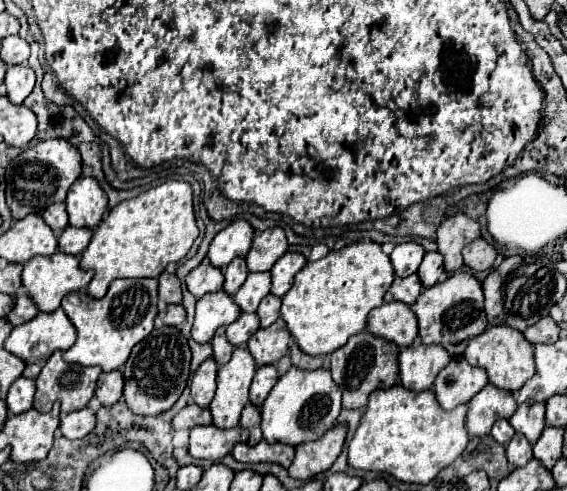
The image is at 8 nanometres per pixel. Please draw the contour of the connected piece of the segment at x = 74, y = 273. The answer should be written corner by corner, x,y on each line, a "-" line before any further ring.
56,252
52,256
34,256
24,264
24,272
22,272
22,284
26,286
30,298
36,302
40,312
54,312
66,294
86,288
90,280
92,280
92,272
82,270
80,260
76,256
62,252

